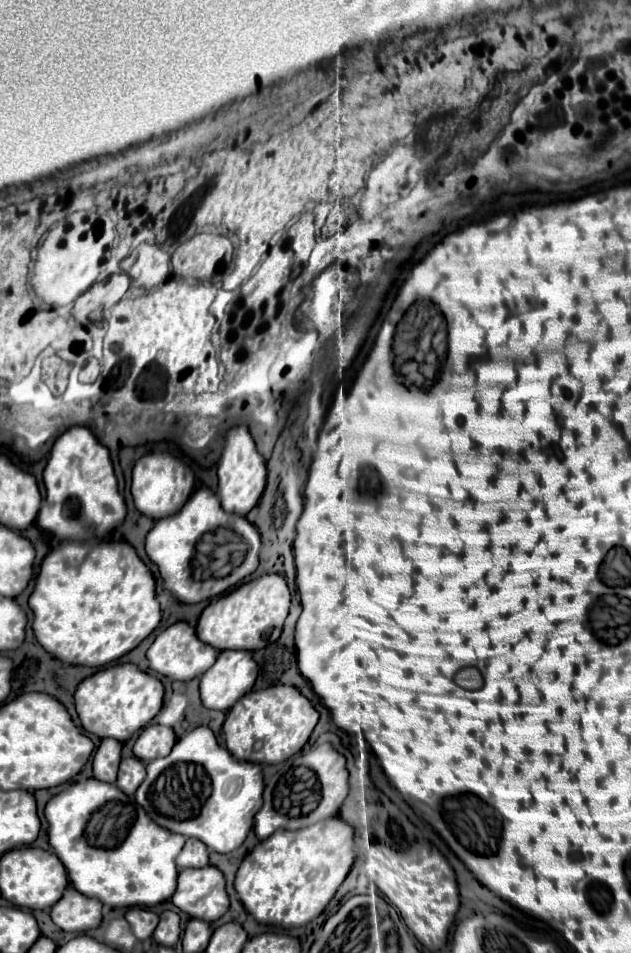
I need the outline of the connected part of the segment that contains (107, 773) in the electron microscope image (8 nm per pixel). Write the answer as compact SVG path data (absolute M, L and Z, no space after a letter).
M103 739L99 749L93 755L93 773L95 779L105 783L117 781L117 771L121 763L121 743L115 739Z

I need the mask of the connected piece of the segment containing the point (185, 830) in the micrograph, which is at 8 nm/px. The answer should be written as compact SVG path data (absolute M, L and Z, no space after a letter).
M197 727L183 735L171 753L147 763L147 781L137 789L135 801L149 817L183 837L199 839L215 853L233 853L243 845L253 827L253 819L263 805L261 767L237 761L225 747L215 741L207 727Z

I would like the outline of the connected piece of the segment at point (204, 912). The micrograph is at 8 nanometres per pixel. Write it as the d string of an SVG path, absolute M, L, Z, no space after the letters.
M209 865L207 869L185 869L179 873L179 885L171 901L193 919L213 923L229 911L223 873Z

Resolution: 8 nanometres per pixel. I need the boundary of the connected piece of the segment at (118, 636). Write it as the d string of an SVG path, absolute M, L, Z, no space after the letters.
M95 541L95 543L59 543L57 547L53 547L49 551L49 555L45 557L41 571L37 575L35 581L35 589L29 597L29 607L33 611L33 631L37 631L37 641L43 645L43 649L47 653L51 653L55 659L67 663L67 665L87 665L87 667L103 667L107 663L113 663L117 659L121 659L125 653L133 651L147 635L151 635L159 621L161 621L161 609L159 609L159 601L155 597L155 579L151 575L151 571L147 569L147 565L137 557L135 549L131 545L127 545L125 541Z

